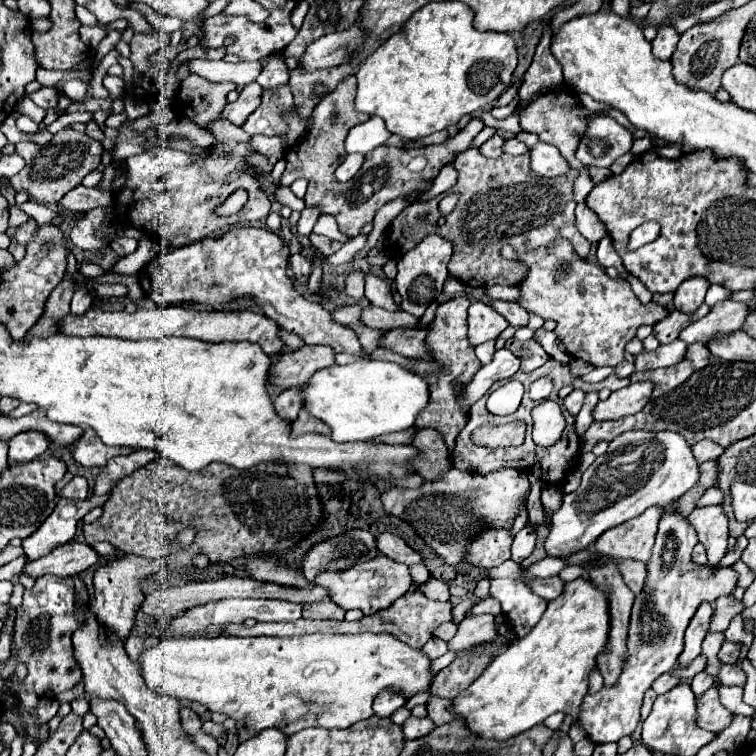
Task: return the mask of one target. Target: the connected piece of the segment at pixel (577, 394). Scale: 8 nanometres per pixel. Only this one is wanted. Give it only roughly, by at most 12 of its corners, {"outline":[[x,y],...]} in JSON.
{"outline":[[573,390],[565,398],[565,408],[577,416],[585,402],[583,390]]}

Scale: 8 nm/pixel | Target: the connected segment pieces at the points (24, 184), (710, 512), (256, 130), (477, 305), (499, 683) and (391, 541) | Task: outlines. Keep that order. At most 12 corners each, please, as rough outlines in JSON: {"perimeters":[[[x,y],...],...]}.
{"perimeters":[[[69,128],[49,144],[15,144],[25,168],[9,182],[59,202],[99,166],[99,140]],[[721,506],[695,508],[689,522],[715,566],[727,552]],[[289,86],[263,90],[261,106],[243,130],[251,136],[281,136],[293,108]],[[485,302],[469,308],[473,346],[495,340],[509,322]],[[575,578],[453,700],[507,740],[579,710],[609,646],[609,594]],[[377,534],[377,550],[407,566],[423,558],[403,538]]]}

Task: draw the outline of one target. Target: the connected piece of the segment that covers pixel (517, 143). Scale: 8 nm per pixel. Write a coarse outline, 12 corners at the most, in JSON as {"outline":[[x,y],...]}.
{"outline":[[509,138],[505,142],[507,154],[525,154],[529,148],[517,140]]}

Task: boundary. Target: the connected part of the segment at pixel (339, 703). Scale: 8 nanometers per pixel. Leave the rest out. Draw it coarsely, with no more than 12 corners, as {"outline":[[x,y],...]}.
{"outline":[[387,633],[173,638],[151,690],[265,728],[349,728],[431,658]]}

